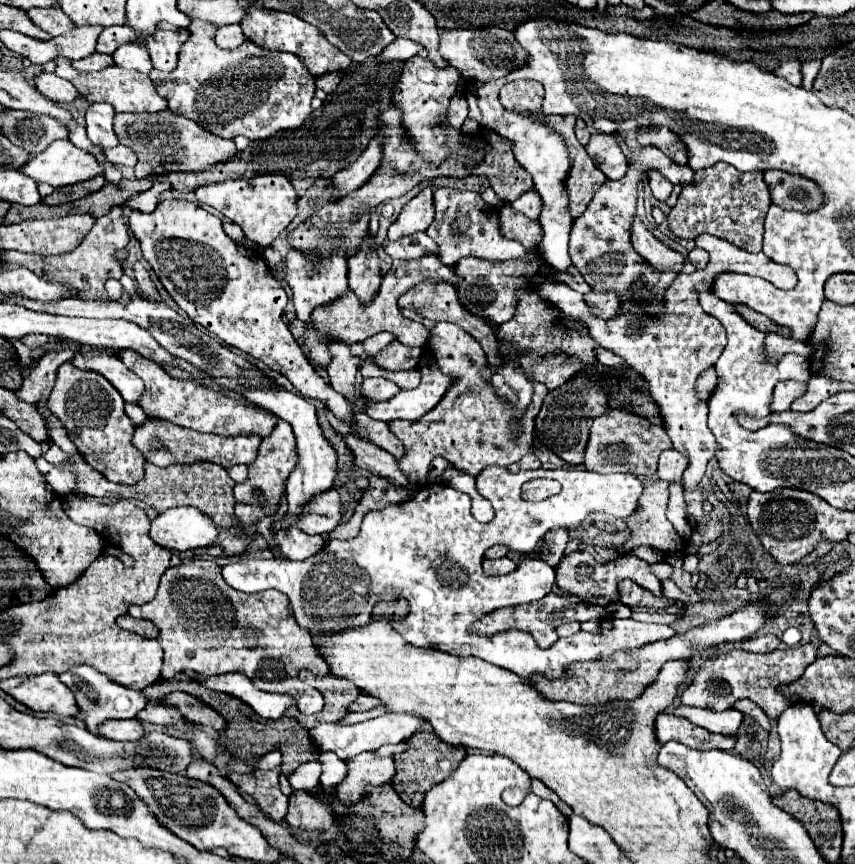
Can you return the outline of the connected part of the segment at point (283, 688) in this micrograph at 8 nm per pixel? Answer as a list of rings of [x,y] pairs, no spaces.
[[[191,559],[179,567],[169,567],[167,573],[161,577],[161,585],[157,589],[155,599],[139,607],[129,607],[127,613],[131,613],[137,619],[153,621],[159,627],[157,641],[165,651],[161,677],[171,679],[175,677],[175,673],[181,673],[181,671],[195,671],[201,675],[243,673],[249,679],[257,681],[259,691],[291,695],[297,699],[301,713],[317,715],[323,709],[323,697],[319,695],[319,691],[315,691],[311,685],[299,679],[299,671],[307,669],[319,675],[327,675],[329,665],[317,653],[309,633],[297,627],[293,615],[287,609],[289,599],[279,591],[261,591],[255,595],[239,593],[233,587],[227,587],[227,583],[223,583],[223,577],[219,575],[219,571],[221,567],[215,565],[213,559],[209,561]]]

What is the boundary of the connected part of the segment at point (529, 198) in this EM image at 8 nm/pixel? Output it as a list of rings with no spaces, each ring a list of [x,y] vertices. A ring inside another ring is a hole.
[[[527,191],[527,193],[523,193],[519,199],[515,199],[513,203],[511,203],[517,211],[521,211],[523,215],[527,215],[529,219],[533,219],[533,221],[537,221],[539,219],[539,215],[541,215],[541,207],[543,207],[543,203],[541,203],[541,199],[539,199],[539,193],[537,191]]]

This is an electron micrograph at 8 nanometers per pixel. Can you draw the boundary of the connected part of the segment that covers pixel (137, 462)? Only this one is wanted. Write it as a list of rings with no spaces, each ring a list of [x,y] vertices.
[[[67,361],[57,371],[57,381],[47,407],[59,417],[69,439],[75,443],[87,463],[99,469],[111,483],[137,485],[143,479],[145,459],[141,451],[131,445],[135,425],[123,411],[123,397],[119,391],[115,391],[115,387],[111,387],[111,383],[107,383],[107,379],[95,375],[93,371],[75,371],[75,367],[71,367]]]

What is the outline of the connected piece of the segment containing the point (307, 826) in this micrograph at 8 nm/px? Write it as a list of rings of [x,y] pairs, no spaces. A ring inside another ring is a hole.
[[[293,791],[285,821],[287,825],[305,831],[327,831],[333,825],[333,811],[327,803],[317,801],[311,793]]]

